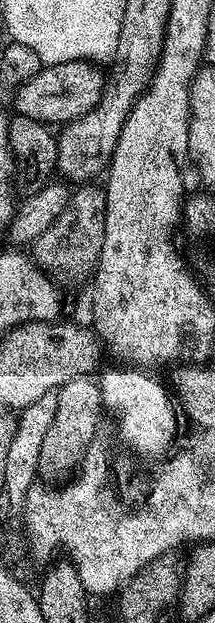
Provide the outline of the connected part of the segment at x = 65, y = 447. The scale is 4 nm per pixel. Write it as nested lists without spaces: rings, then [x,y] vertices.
[[[83,376],[68,380],[57,391],[57,396],[56,417],[44,436],[43,447],[40,448],[38,472],[41,481],[46,484],[65,483],[81,467],[87,452],[95,445],[94,433],[102,422],[102,414],[104,418],[102,388],[93,377]]]

